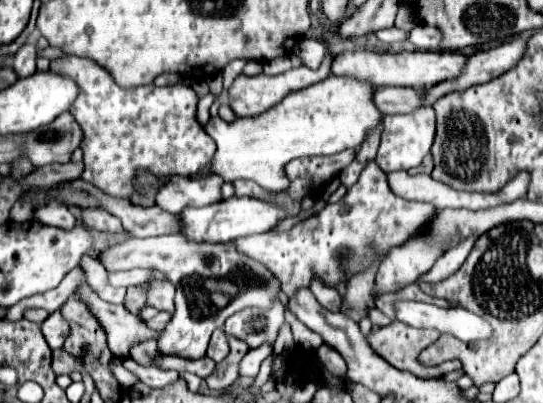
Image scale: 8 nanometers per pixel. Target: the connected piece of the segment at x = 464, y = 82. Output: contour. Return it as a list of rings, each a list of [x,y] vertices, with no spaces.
[[[515,37],[509,43],[503,43],[489,51],[479,51],[479,53],[471,55],[469,65],[465,67],[465,71],[461,73],[459,79],[443,81],[443,83],[437,83],[435,87],[431,87],[431,91],[427,93],[429,95],[427,105],[433,105],[445,93],[463,91],[463,89],[471,87],[473,83],[475,85],[487,83],[487,81],[499,77],[501,73],[513,69],[517,65],[517,61],[521,61],[521,57],[525,57],[525,45],[527,45],[527,41],[523,37]]]

